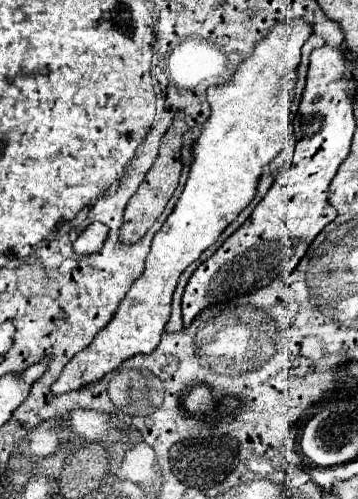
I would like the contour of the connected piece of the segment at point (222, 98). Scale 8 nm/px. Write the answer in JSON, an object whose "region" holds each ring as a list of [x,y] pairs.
{"region":[[[284,21],[276,25],[254,49],[254,53],[244,59],[238,65],[238,71],[234,79],[226,85],[208,87],[208,103],[210,103],[210,117],[206,119],[206,125],[202,125],[198,141],[192,145],[192,163],[188,181],[176,201],[174,211],[168,215],[168,221],[162,225],[162,229],[154,235],[150,253],[146,257],[146,265],[142,275],[134,281],[130,291],[126,293],[126,299],[120,301],[118,309],[114,311],[114,317],[108,321],[108,325],[96,333],[92,345],[76,353],[60,373],[58,381],[52,385],[54,395],[62,395],[74,389],[80,389],[88,383],[98,381],[106,373],[114,371],[122,361],[138,355],[138,353],[152,353],[158,343],[160,335],[168,323],[170,317],[170,303],[172,293],[178,285],[178,279],[182,271],[194,263],[202,251],[206,251],[214,241],[220,237],[220,233],[238,217],[238,213],[254,199],[258,179],[266,165],[278,155],[282,145],[282,125],[290,123],[290,107],[292,107],[292,89],[296,79],[296,67],[300,63],[300,47],[310,37],[310,25],[304,21]]]}

